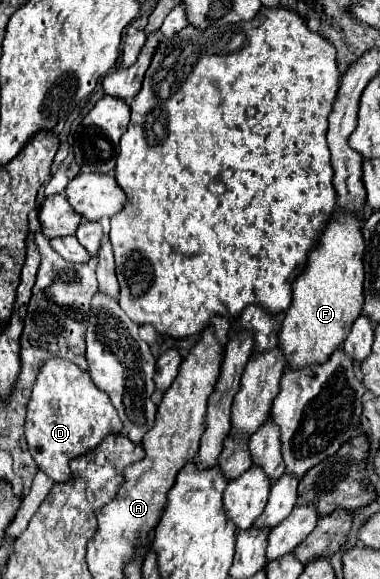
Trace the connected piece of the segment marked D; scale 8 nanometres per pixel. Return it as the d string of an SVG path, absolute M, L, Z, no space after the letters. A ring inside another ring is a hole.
M49 359L33 385L33 395L27 405L25 437L29 451L43 473L55 483L67 483L73 479L69 461L93 451L107 435L119 435L123 423L103 391L99 391L87 371L65 359Z

